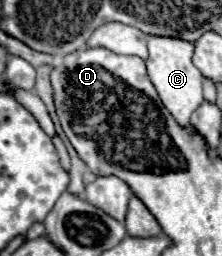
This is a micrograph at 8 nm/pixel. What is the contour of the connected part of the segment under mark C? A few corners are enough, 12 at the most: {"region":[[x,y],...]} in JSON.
{"region":[[148,38],[148,76],[182,128],[204,102],[194,44]]}

